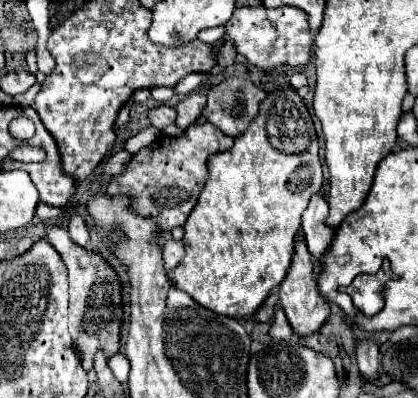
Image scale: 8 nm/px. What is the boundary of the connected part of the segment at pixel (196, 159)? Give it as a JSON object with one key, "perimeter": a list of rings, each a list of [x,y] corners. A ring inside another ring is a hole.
{"perimeter":[[[189,125],[181,137],[157,137],[151,145],[143,147],[133,155],[127,171],[111,179],[109,195],[133,195],[133,211],[153,217],[161,231],[169,231],[177,225],[185,225],[189,213],[193,211],[201,189],[207,183],[207,159],[215,153],[229,151],[233,147],[233,137],[221,133],[215,125]]]}

